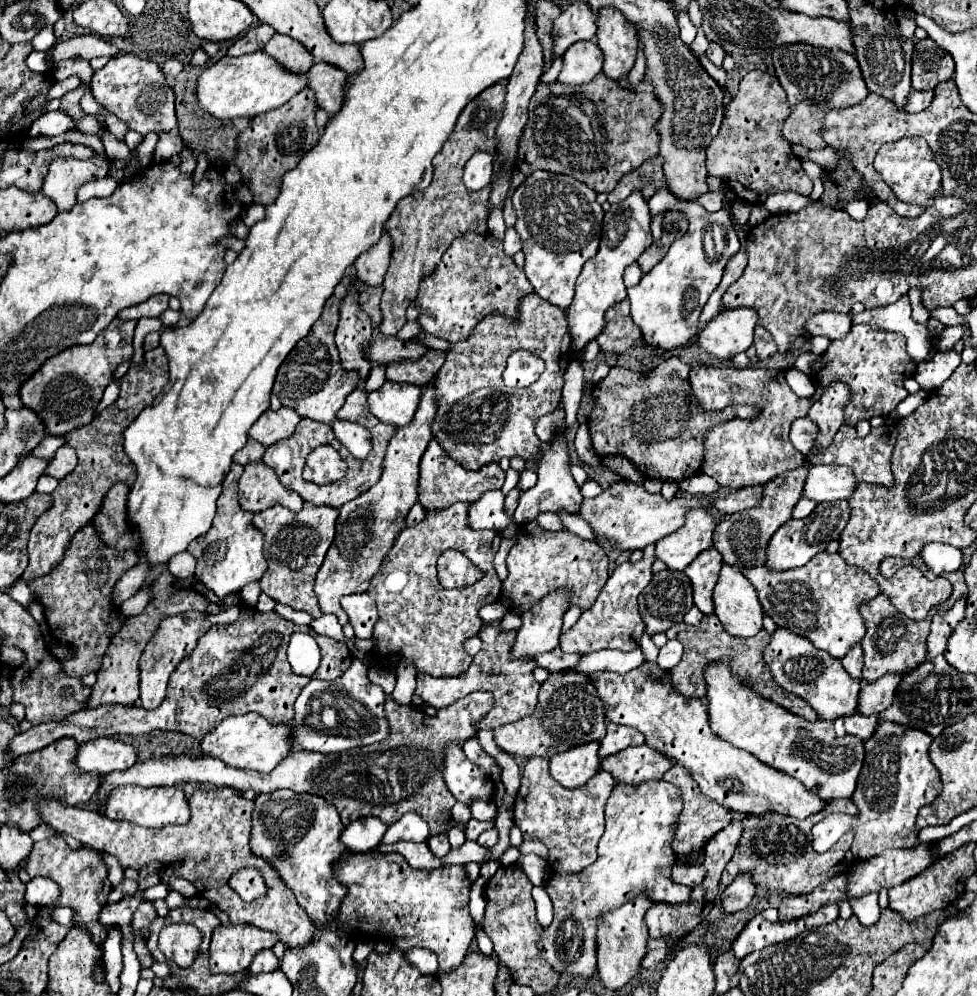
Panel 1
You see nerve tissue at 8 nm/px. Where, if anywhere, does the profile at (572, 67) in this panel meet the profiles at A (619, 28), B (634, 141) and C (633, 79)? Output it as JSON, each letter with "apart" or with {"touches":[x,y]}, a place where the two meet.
{"A":{"touches":[602,54]},"B":{"touches":[581,83]},"C":"apart"}

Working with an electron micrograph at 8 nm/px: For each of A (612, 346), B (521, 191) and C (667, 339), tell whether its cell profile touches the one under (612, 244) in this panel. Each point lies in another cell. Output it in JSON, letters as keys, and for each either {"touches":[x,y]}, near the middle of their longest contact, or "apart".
{"A":{"touches":[604,314]},"B":{"touches":[588,259]},"C":{"touches":[649,209]}}

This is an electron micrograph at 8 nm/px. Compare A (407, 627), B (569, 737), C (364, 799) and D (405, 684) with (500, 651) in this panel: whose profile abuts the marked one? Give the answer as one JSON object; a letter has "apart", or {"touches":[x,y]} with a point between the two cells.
{"A":{"touches":[447,676]},"B":{"touches":[519,719]},"C":{"touches":[471,693]},"D":{"touches":[415,682]}}

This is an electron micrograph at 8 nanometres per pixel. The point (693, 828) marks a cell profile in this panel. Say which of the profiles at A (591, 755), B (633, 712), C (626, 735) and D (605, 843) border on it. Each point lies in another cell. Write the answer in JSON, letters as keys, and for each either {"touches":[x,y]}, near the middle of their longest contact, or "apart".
{"A":"apart","B":{"touches":[701,791]},"C":"apart","D":{"touches":[678,814]}}

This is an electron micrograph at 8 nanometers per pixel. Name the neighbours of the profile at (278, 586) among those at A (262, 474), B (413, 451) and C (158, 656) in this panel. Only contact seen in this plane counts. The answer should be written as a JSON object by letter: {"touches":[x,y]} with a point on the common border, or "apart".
{"A":{"touches":[281,506]},"B":{"touches":[322,564]},"C":"apart"}

